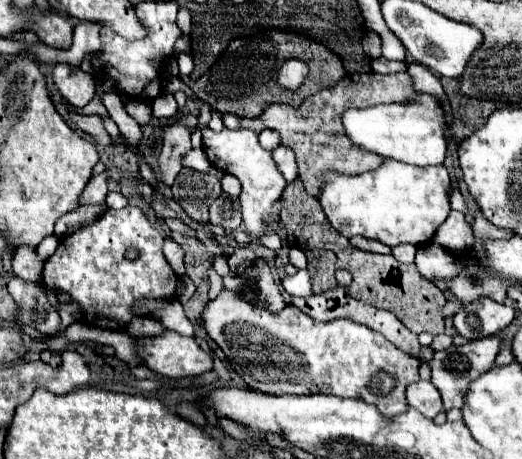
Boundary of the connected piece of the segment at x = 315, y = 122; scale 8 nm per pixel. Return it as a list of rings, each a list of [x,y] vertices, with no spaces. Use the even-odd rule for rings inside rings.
[[[364,73],[364,75],[346,75],[342,81],[338,81],[330,89],[322,89],[310,97],[304,99],[304,103],[294,109],[290,105],[272,105],[268,107],[260,119],[268,129],[274,129],[280,133],[280,143],[294,151],[296,163],[298,163],[298,177],[302,179],[306,191],[310,195],[318,195],[322,171],[324,169],[336,169],[338,173],[352,175],[352,173],[364,173],[376,169],[376,155],[368,153],[356,145],[352,145],[344,133],[340,115],[344,109],[350,107],[372,107],[380,103],[408,103],[412,97],[416,97],[418,91],[414,89],[412,77],[404,73],[392,73],[392,75],[380,75],[380,73]]]

